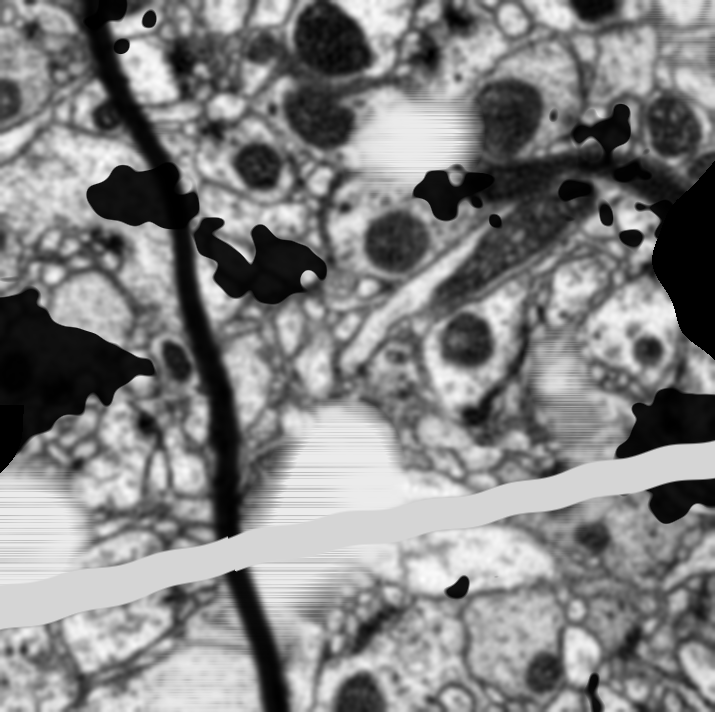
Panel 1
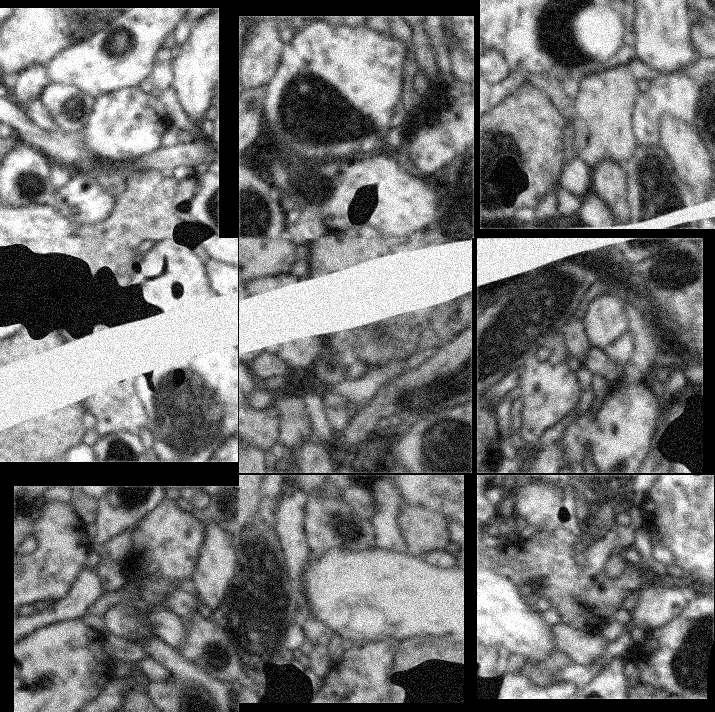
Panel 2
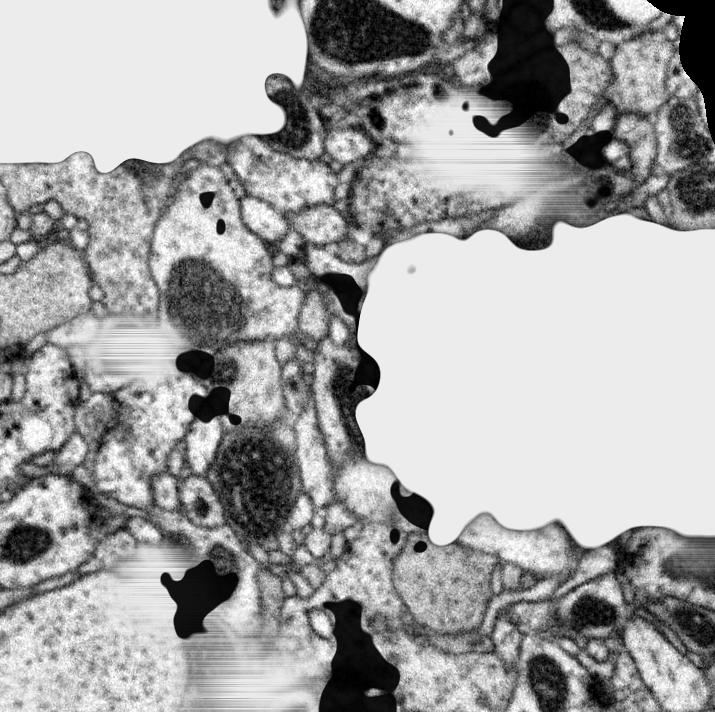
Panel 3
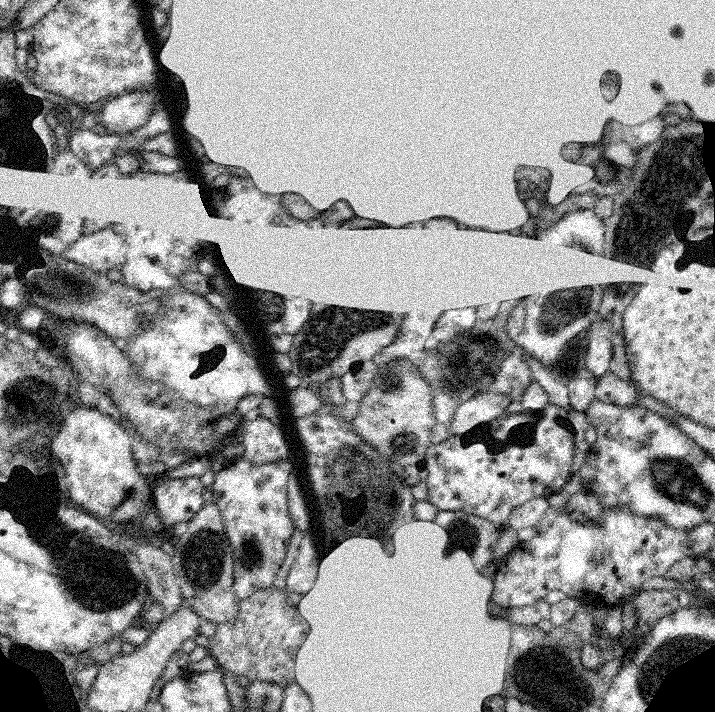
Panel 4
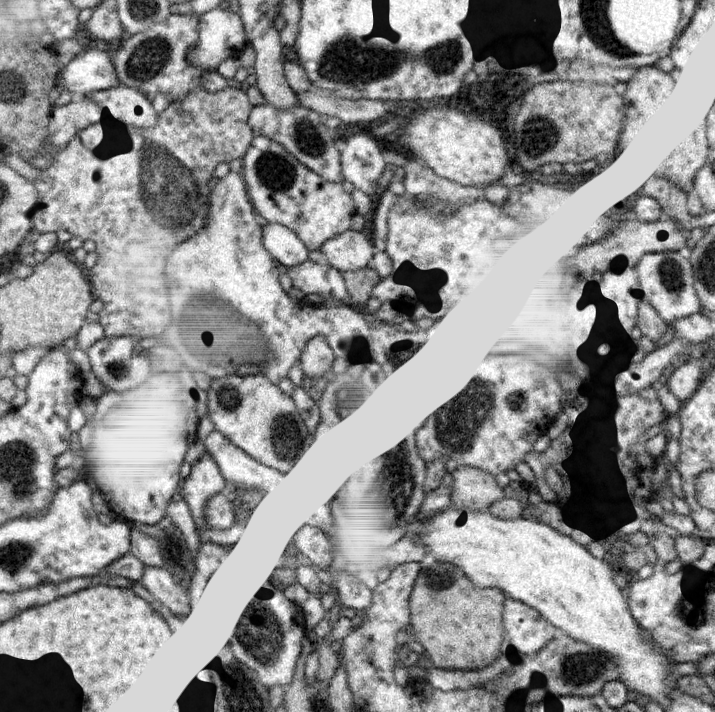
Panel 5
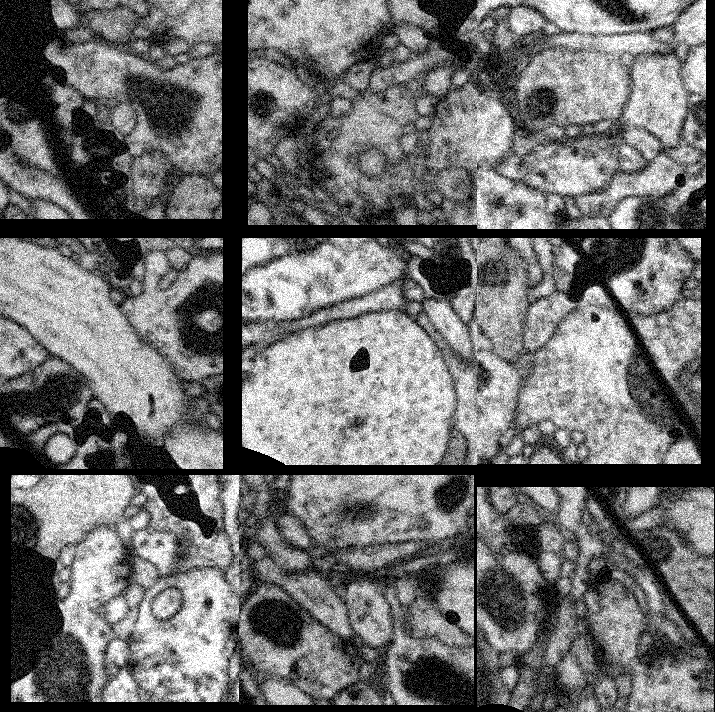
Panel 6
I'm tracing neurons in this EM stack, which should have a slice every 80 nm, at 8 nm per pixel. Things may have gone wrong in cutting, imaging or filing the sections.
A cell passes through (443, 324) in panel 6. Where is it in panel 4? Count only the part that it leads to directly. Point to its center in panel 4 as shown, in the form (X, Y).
(598, 357)

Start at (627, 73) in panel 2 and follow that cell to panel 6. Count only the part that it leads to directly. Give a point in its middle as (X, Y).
(658, 100)

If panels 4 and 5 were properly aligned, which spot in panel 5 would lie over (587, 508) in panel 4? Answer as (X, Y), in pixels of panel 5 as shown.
(59, 476)

